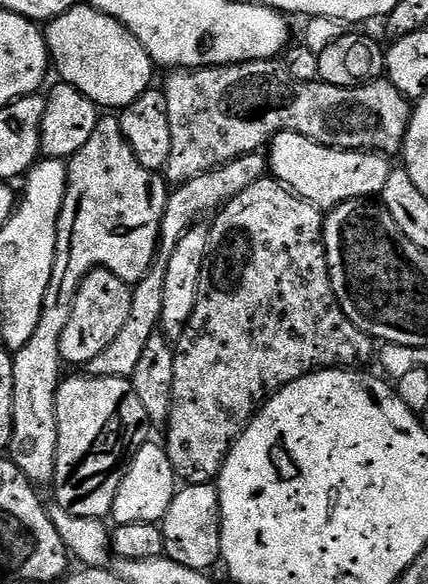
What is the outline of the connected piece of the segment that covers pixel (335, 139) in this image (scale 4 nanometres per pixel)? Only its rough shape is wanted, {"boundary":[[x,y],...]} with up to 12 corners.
{"boundary":[[273,60],[173,68],[173,184],[299,132],[400,155],[388,80],[299,84]]}

